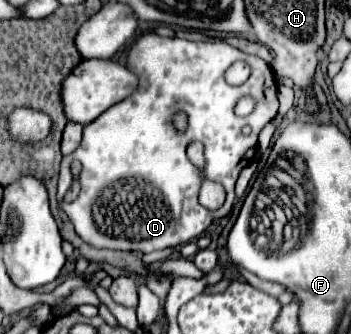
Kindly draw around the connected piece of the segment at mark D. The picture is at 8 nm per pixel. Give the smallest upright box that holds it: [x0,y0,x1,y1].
[58,33,278,253]

